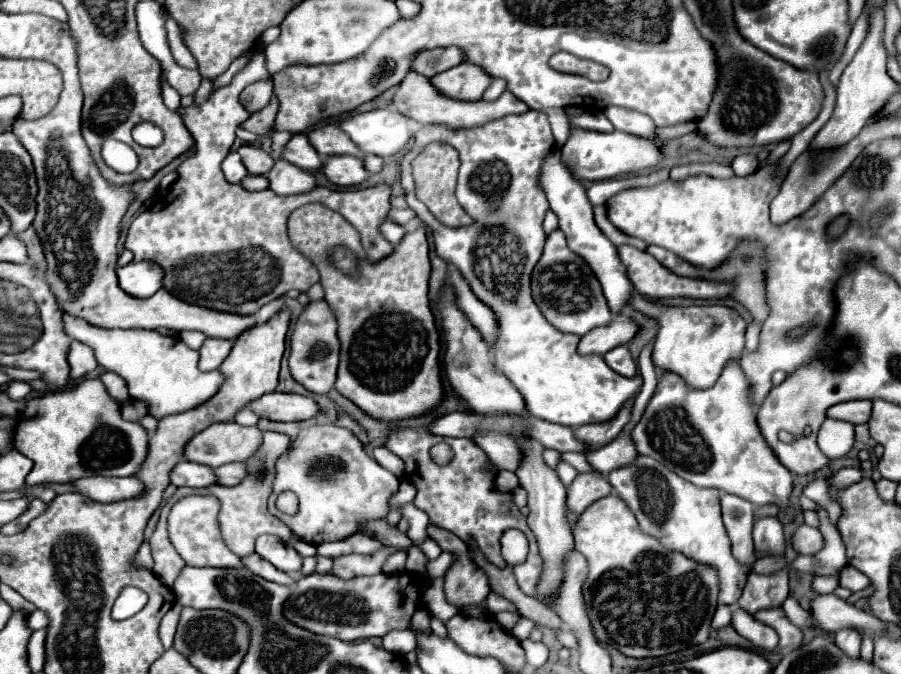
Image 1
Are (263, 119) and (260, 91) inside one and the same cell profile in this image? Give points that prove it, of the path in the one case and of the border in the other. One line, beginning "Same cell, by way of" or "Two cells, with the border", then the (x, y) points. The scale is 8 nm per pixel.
Two cells, with the border (250, 113), (257, 112), (258, 110), (265, 108), (270, 103), (271, 97), (273, 97), (274, 94)

